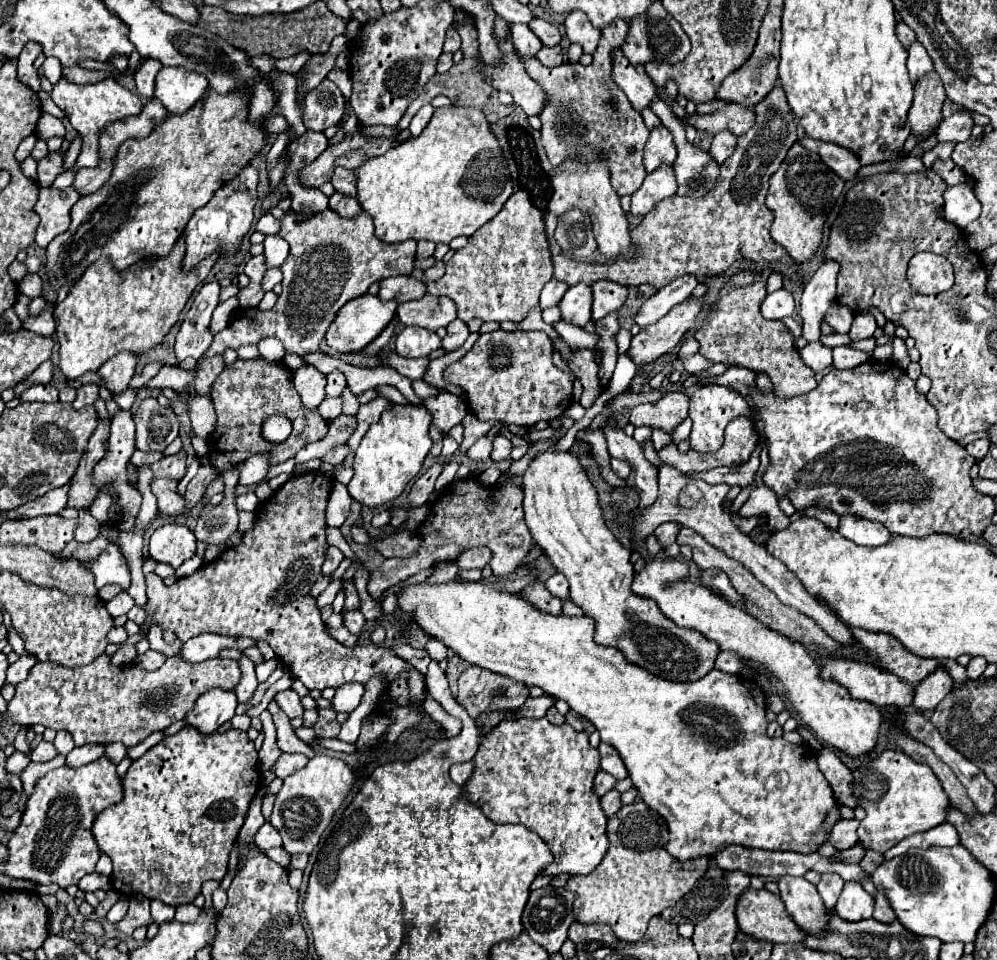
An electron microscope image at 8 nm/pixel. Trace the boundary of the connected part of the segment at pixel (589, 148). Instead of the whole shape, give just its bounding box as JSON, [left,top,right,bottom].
[523,20,649,196]

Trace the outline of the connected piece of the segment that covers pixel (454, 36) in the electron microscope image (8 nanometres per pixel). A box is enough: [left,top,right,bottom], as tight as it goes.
[443,26,461,54]

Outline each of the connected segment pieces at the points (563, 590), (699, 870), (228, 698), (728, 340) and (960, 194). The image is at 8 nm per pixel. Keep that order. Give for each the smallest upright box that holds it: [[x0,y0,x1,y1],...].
[[545,574,569,600],[565,802,707,942],[187,690,237,732],[695,270,815,398],[943,184,981,228]]

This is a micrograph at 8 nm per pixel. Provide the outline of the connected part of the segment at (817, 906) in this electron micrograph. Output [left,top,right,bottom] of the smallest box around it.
[777,874,827,936]

